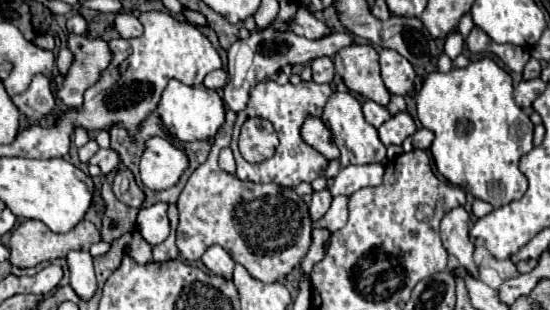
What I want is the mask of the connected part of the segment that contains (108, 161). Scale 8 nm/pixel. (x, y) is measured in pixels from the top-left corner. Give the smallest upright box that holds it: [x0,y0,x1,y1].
[91,148,121,176]

